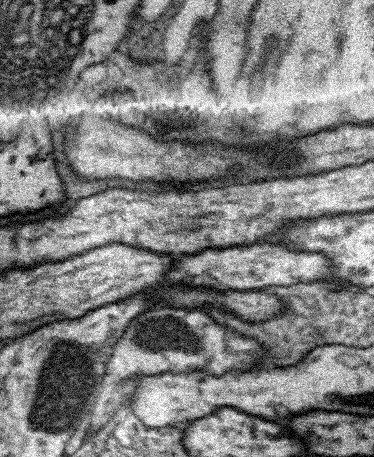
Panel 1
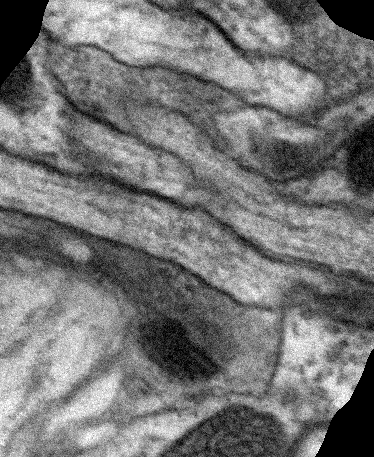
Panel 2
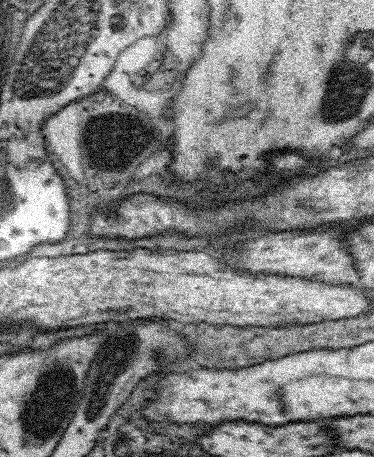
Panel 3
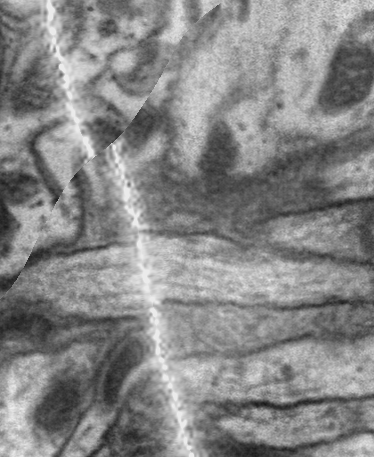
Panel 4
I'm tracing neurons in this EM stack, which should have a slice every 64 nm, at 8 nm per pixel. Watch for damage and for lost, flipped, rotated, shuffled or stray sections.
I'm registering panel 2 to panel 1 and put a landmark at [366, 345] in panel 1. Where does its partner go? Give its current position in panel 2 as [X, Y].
[94, 46]

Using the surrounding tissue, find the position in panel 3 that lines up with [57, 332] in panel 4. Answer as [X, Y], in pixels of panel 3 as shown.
[46, 336]

